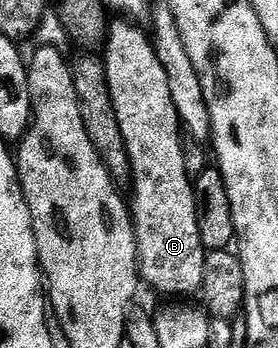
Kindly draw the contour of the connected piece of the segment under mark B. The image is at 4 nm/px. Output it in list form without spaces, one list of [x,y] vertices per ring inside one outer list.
[[[120,18],[111,21],[108,38],[102,49],[102,63],[114,114],[117,115],[132,167],[130,215],[136,229],[136,254],[140,261],[140,275],[147,287],[149,284],[165,292],[168,298],[184,298],[187,292],[200,292],[206,255],[198,234],[196,193],[190,172],[188,176],[188,164],[184,161],[184,144],[180,141],[182,125],[174,106],[174,98],[170,98],[170,82],[166,82],[166,70],[162,70],[162,62],[158,62],[153,41],[149,37],[147,40],[135,27],[139,28],[135,23]]]

